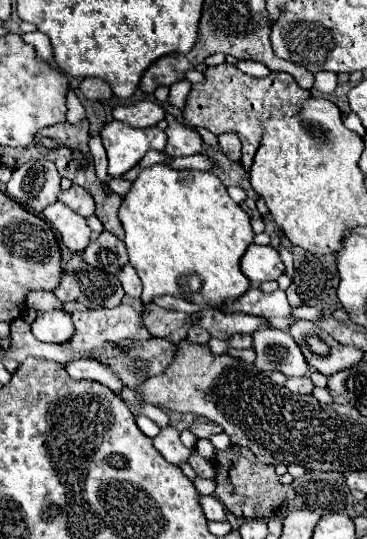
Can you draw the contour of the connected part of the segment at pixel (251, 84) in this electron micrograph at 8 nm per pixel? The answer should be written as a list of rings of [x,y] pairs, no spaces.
[[[221,64],[221,66],[211,66],[205,72],[205,82],[193,84],[189,96],[187,96],[187,106],[183,110],[185,122],[193,128],[209,128],[215,134],[225,134],[225,132],[235,132],[239,134],[243,142],[243,158],[241,166],[245,170],[251,168],[253,156],[261,144],[263,136],[263,122],[277,116],[283,118],[293,116],[301,110],[305,98],[309,98],[311,92],[301,88],[293,76],[285,72],[273,72],[267,78],[255,78],[249,74],[243,74],[237,66],[233,64]]]

